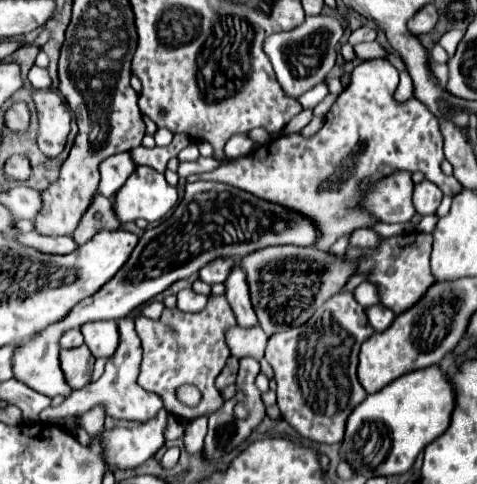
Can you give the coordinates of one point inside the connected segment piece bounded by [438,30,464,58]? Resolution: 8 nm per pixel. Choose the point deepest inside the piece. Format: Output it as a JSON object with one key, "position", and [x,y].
{"position":[449,41]}

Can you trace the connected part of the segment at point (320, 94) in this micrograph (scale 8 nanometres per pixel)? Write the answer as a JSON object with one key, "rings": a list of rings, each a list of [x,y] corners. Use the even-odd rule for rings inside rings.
{"rings":[[[317,84],[315,88],[311,88],[309,92],[305,92],[305,94],[301,94],[299,98],[297,98],[297,102],[303,106],[303,110],[313,110],[323,98],[327,96],[327,86],[325,84]]]}

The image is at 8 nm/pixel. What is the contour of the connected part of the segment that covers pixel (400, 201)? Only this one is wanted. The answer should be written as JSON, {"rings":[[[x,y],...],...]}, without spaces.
{"rings":[[[393,174],[385,178],[373,194],[365,194],[365,198],[369,198],[369,210],[377,210],[377,218],[381,218],[381,222],[395,224],[409,222],[415,216],[411,194],[411,174]]]}

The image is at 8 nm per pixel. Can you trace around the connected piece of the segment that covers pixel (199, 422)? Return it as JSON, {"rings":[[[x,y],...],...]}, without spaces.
{"rings":[[[205,415],[187,423],[184,438],[185,448],[189,454],[199,452],[203,448],[203,438],[205,438],[208,428],[208,417]]]}

